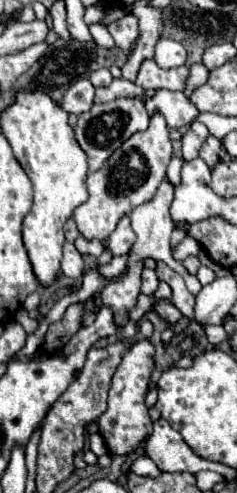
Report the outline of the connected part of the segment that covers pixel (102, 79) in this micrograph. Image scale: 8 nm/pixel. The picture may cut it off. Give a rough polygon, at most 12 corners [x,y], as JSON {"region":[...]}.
{"region":[[98,69],[90,75],[94,87],[108,87],[112,75],[108,69]]}

